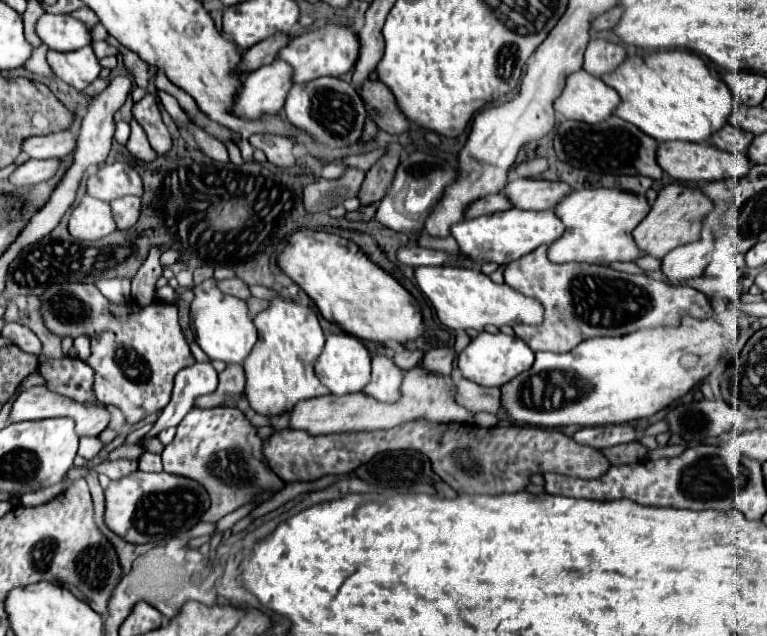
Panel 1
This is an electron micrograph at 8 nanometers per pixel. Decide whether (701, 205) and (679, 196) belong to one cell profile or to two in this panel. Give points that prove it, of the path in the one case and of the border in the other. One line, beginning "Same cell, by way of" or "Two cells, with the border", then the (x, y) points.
Same cell, by way of (695, 198)

